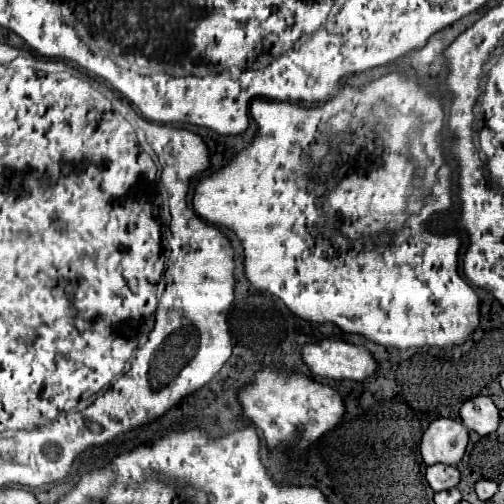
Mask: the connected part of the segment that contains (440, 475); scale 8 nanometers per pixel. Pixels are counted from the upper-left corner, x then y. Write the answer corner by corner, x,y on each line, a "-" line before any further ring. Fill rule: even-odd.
434,464
434,466
428,466
426,480
434,492
442,492
442,490
450,490
450,488
458,486
460,472
454,466

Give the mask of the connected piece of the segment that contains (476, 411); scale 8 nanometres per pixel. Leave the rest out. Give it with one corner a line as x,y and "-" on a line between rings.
474,396
460,408
460,418
472,432
486,436
496,432
500,424
500,412
490,396

